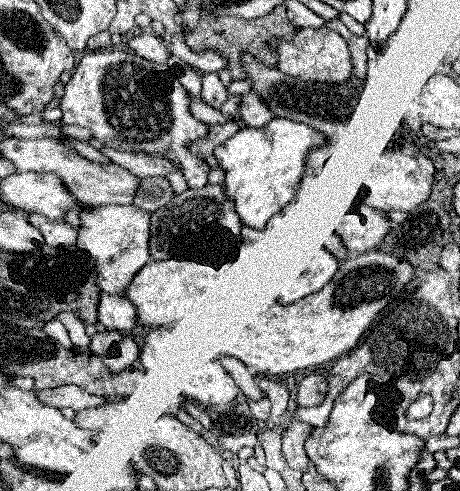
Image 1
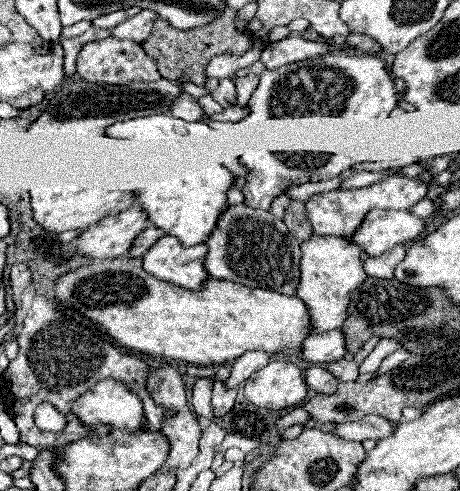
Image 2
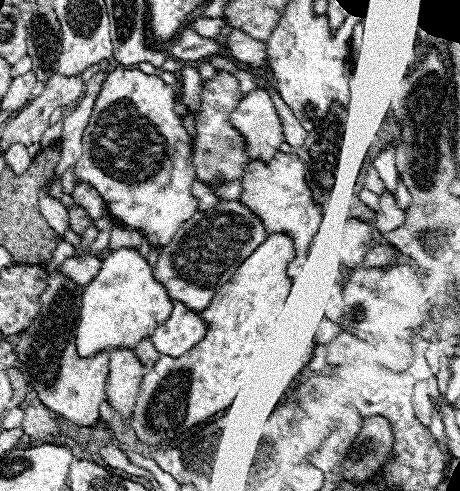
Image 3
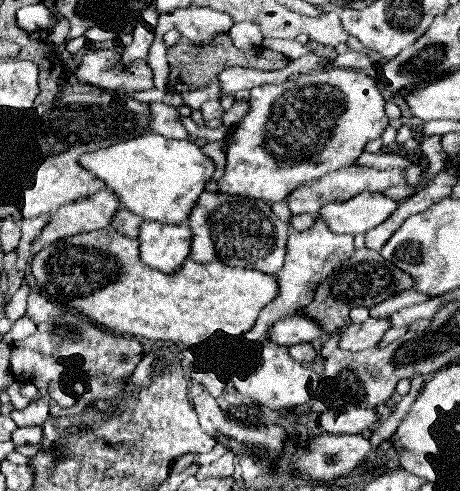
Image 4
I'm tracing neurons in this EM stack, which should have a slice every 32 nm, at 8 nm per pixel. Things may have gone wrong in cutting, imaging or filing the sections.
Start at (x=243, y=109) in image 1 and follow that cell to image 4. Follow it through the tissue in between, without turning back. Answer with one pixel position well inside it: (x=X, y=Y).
(x=166, y=120)

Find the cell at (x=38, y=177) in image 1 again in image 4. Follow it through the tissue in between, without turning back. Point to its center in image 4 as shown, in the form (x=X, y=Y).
(x=367, y=210)

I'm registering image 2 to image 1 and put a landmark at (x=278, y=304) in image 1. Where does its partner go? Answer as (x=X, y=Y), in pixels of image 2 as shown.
(x=205, y=289)

